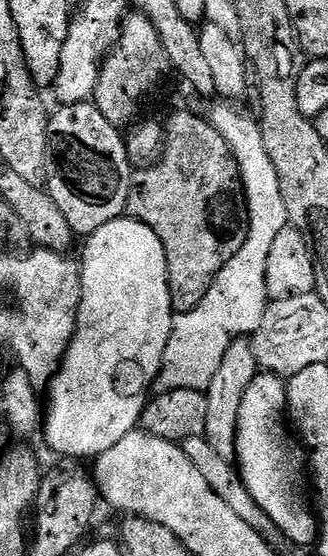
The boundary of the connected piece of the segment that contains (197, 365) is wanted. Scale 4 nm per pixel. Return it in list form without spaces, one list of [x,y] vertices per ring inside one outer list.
[[[219,102],[206,112],[206,119],[222,134],[226,146],[230,146],[230,154],[238,162],[240,177],[244,183],[244,200],[248,204],[248,233],[246,242],[242,242],[242,250],[230,258],[222,266],[218,278],[206,290],[206,298],[194,306],[189,312],[178,312],[172,318],[172,333],[170,342],[166,342],[164,364],[160,367],[160,377],[156,379],[156,392],[169,392],[171,388],[185,388],[186,390],[207,390],[210,382],[214,382],[214,374],[218,374],[218,366],[222,366],[222,357],[226,350],[236,340],[251,337],[258,330],[260,319],[268,309],[270,297],[266,290],[266,258],[270,258],[270,246],[274,246],[274,238],[282,234],[282,230],[289,227],[286,214],[286,202],[282,202],[282,186],[278,186],[278,173],[274,170],[274,162],[270,162],[270,154],[266,154],[266,145],[262,143],[262,130],[255,119],[252,120],[244,112],[239,112],[237,105],[232,102]]]

